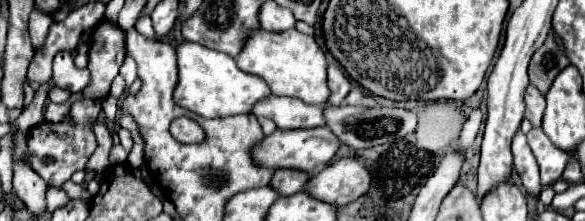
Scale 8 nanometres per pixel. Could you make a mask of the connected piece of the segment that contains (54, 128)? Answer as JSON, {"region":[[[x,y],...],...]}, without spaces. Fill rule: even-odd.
{"region":[[[78,98],[72,104],[70,116],[74,118],[74,126],[70,124],[40,124],[32,130],[26,132],[26,156],[24,160],[34,168],[34,172],[38,172],[38,176],[42,176],[42,180],[48,184],[48,188],[62,188],[64,182],[70,180],[70,176],[78,170],[84,170],[88,158],[94,154],[94,150],[98,148],[96,136],[90,130],[90,122],[98,118],[102,110],[100,100],[90,100],[90,98]]]}

